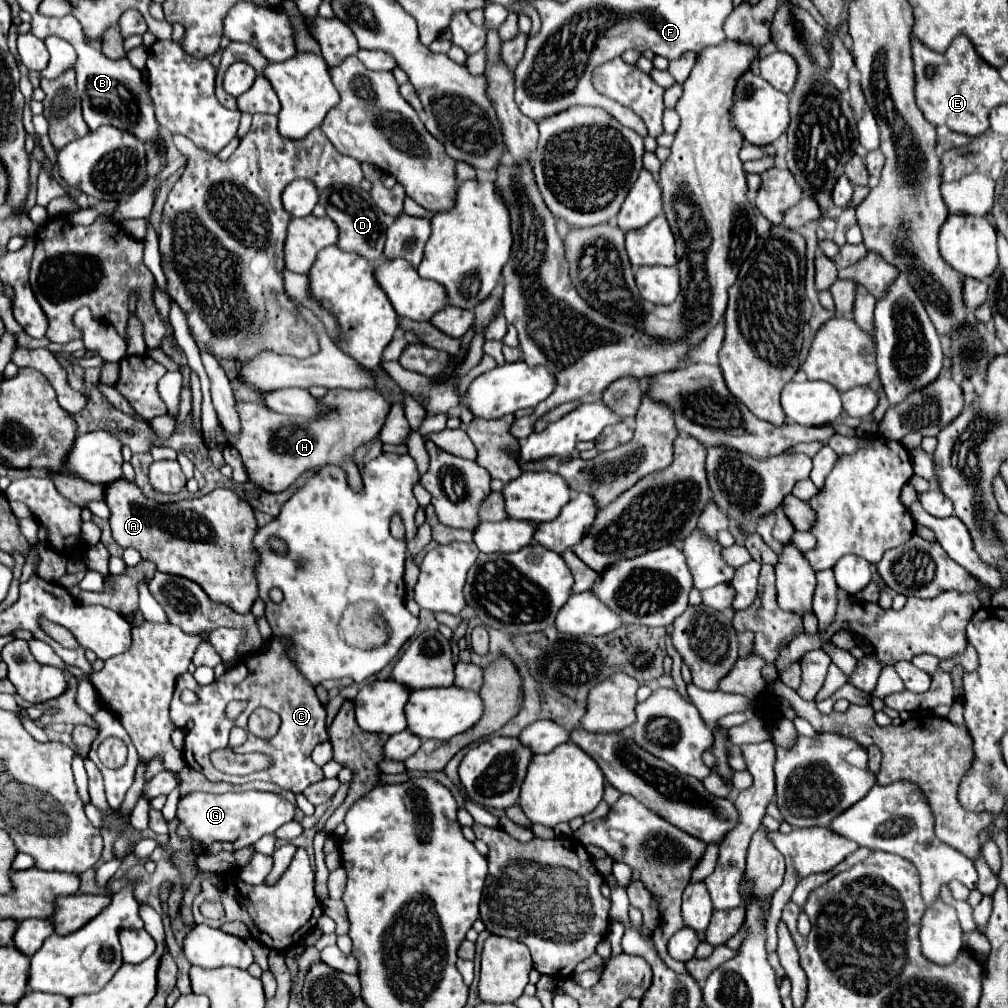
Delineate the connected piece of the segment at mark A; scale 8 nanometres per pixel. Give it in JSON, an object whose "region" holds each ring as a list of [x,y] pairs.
{"region":[[[115,480],[107,486],[105,502],[111,510],[113,538],[123,548],[135,548],[143,560],[157,564],[159,572],[185,576],[207,592],[215,602],[223,602],[235,612],[251,612],[257,592],[253,566],[257,552],[251,538],[257,530],[251,506],[237,498],[233,490],[217,488],[201,498],[161,504],[147,498],[135,482]]]}

